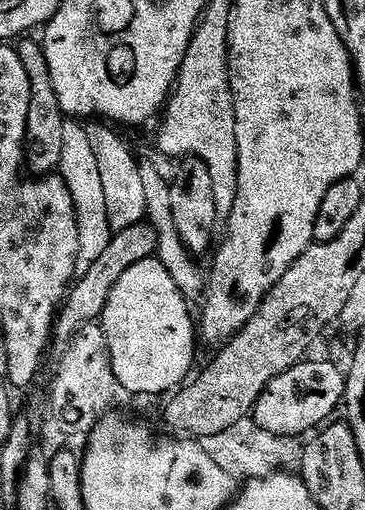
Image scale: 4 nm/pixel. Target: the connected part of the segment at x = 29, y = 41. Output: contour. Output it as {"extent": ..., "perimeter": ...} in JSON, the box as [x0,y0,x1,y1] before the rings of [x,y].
{"extent":[16,37,67,177],"perimeter":[[[25,37],[16,44],[19,61],[27,69],[27,77],[31,81],[31,109],[27,109],[27,129],[25,130],[25,167],[34,176],[44,177],[54,174],[60,168],[63,157],[63,125],[67,116],[59,105],[59,97],[55,97],[55,85],[51,85],[51,69],[47,69],[45,48],[33,37]]]}

